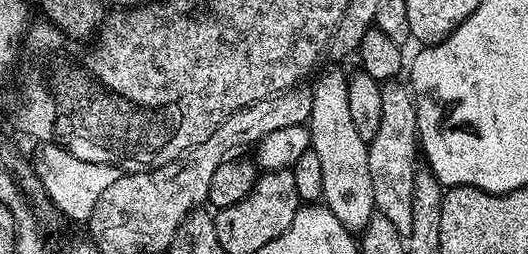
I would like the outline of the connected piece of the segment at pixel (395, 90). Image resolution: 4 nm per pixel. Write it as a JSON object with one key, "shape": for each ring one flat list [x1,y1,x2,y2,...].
{"shape":[[402,81,383,82,381,110,380,130,368,145,368,169,372,173,374,206,377,214,388,217,388,221,392,221,392,225,396,225,396,229,405,237,412,233,414,178,420,169,420,144,413,90]]}

